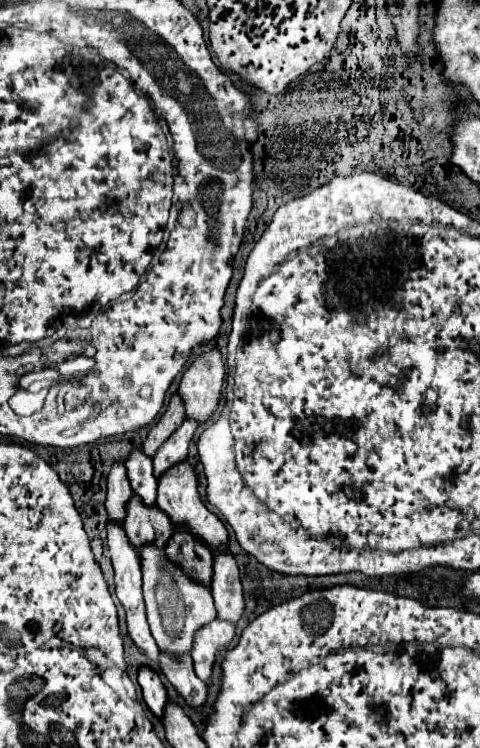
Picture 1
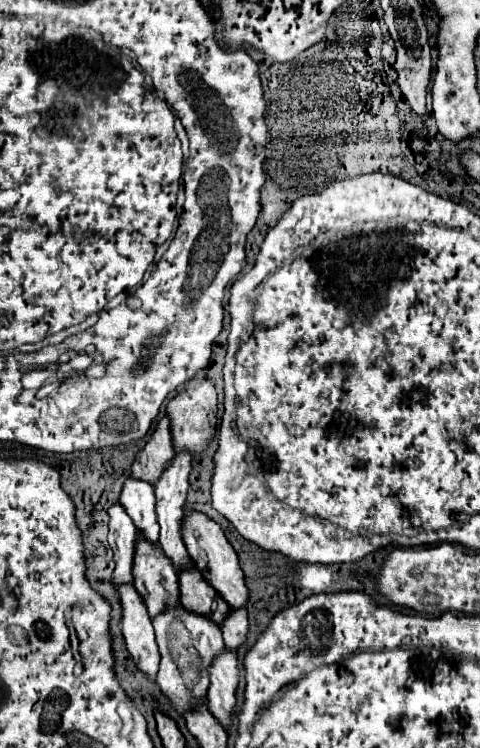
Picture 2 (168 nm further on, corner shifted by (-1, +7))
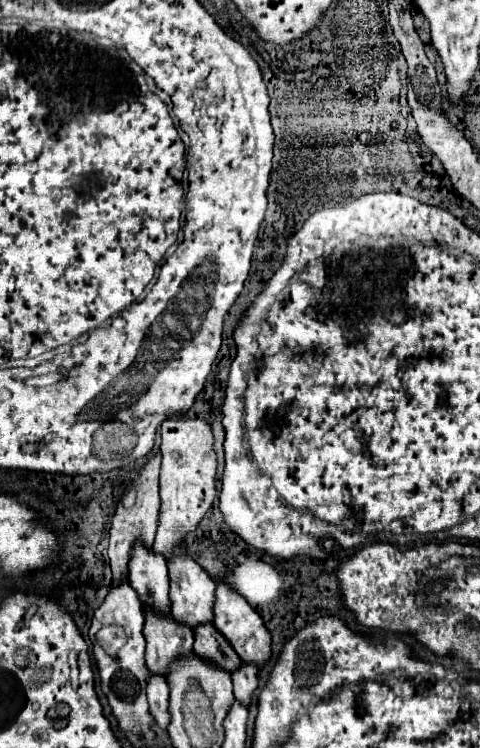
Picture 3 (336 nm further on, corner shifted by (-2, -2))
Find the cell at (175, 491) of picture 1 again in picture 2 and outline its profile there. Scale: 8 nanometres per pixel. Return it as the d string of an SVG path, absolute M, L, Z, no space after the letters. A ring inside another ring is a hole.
M187 512L183 516L183 542L187 546L189 556L197 564L197 568L203 572L205 580L227 600L231 608L241 608L247 604L247 588L243 582L243 572L239 568L239 558L231 546L231 542L225 538L221 526L211 520L203 512Z

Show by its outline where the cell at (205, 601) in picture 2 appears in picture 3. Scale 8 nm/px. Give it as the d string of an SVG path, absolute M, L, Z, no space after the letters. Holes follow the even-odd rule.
M200 625L194 629L194 651L204 659L212 659L212 663L220 663L224 671L236 671L236 663L240 657L228 645L228 641L216 631L214 625Z

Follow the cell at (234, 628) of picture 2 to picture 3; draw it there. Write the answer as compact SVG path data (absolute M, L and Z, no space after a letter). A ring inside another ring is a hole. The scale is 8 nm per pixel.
M242 663L242 667L232 673L232 683L234 683L234 697L240 703L244 703L244 707L248 709L250 701L252 701L252 693L258 687L258 669L256 669L256 665Z

